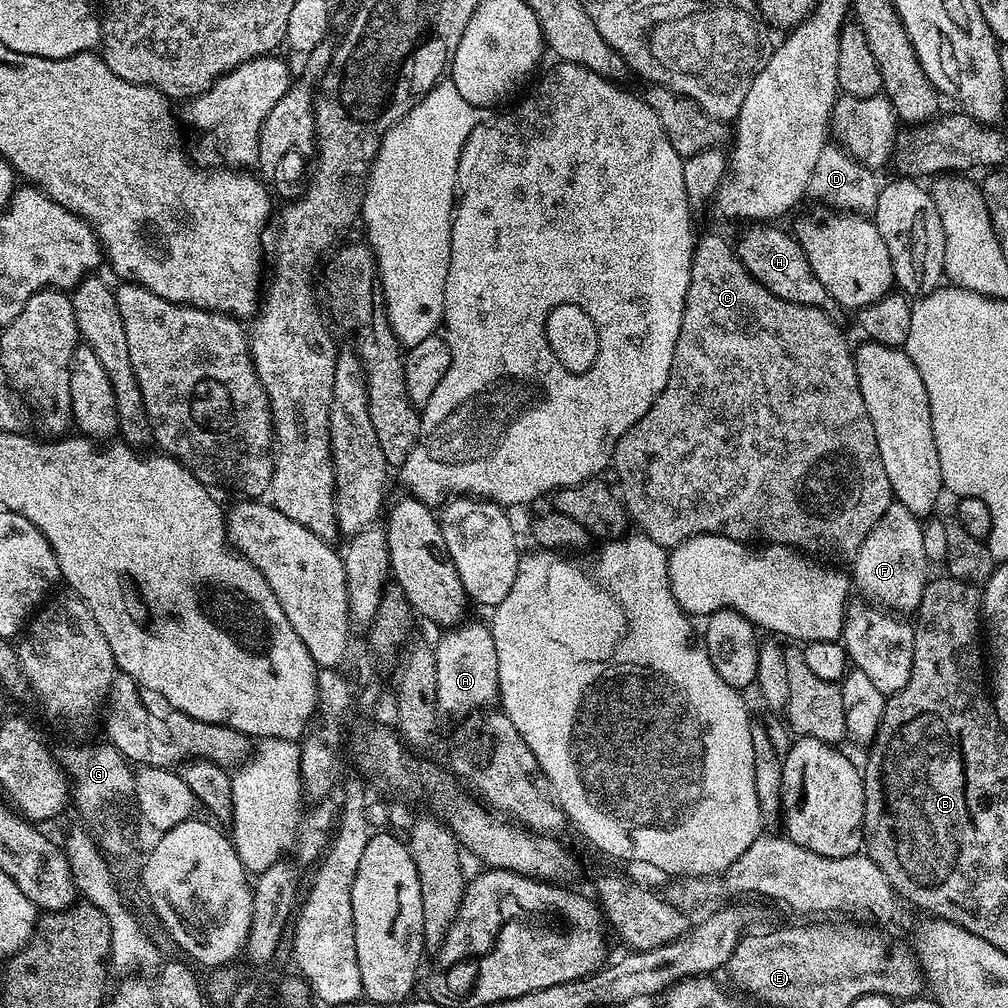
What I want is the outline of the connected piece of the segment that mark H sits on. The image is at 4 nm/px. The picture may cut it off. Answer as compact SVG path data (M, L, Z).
M752 222L748 229L734 240L734 251L737 258L746 266L746 270L759 284L766 286L770 294L795 304L814 305L825 311L831 311L835 304L832 296L822 282L814 277L810 262L806 262L806 254L796 241L791 231L783 232L780 226L765 226L760 222Z

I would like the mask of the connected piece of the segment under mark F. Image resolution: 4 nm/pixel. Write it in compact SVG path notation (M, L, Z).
M895 502L882 514L882 518L878 518L860 549L854 553L853 560L856 561L852 564L851 575L855 587L856 584L860 587L859 595L863 599L897 614L915 613L930 579L930 561L922 546L923 529L921 517L910 514L906 506Z

